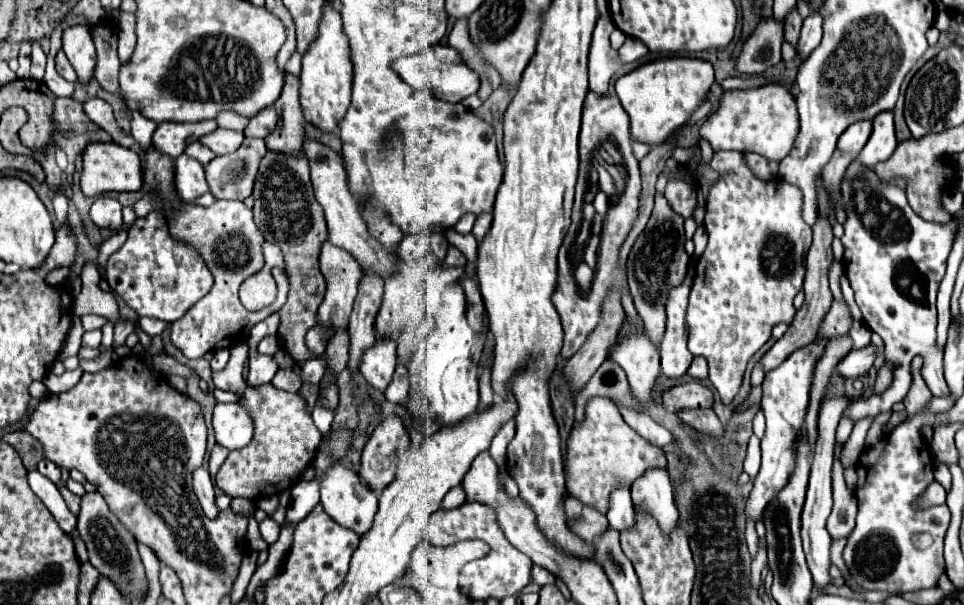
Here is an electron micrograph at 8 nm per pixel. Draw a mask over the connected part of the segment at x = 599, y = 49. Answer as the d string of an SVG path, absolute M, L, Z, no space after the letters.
M599 18L589 52L589 88L597 94L607 94L611 76L623 66L619 52L611 48L609 34L615 24L611 18Z

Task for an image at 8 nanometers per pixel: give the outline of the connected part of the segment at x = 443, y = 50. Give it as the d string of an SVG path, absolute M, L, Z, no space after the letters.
M429 46L423 52L417 52L415 56L405 56L397 58L393 62L393 70L407 82L409 86L417 90L429 90L435 98L445 100L445 102L461 102L463 98L475 94L479 90L479 78L477 74L461 60L459 52L453 50L451 46Z

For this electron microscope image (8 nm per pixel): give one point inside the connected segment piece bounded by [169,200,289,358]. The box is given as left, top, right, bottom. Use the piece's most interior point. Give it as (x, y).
(225, 234)

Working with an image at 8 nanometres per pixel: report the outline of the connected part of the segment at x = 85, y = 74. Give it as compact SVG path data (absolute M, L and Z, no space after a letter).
M75 24L63 30L63 50L73 64L77 78L87 82L93 76L95 68L95 46L91 38L91 30L83 24Z

